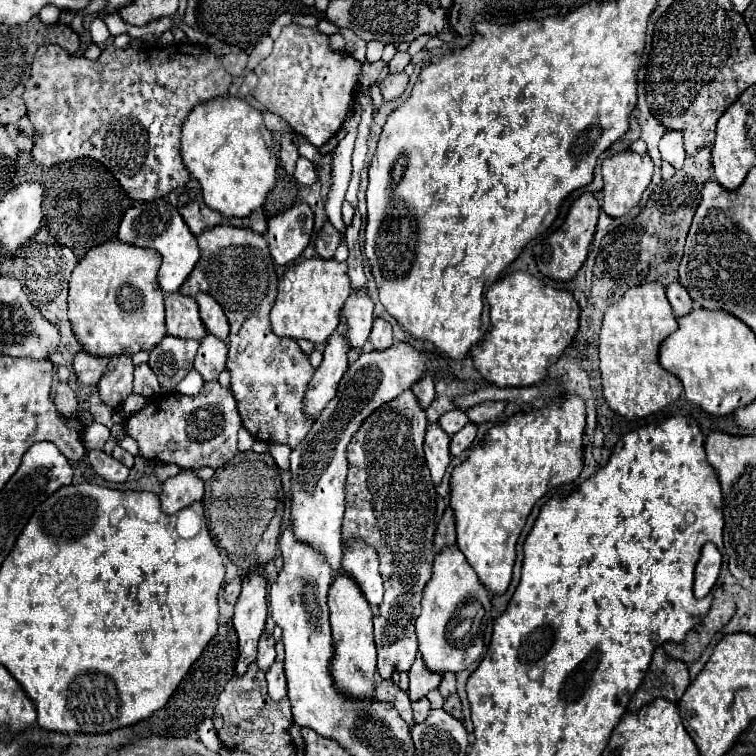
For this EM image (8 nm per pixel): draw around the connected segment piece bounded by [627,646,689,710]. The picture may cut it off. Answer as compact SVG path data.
M659 646L653 652L649 670L639 690L633 694L627 710L639 710L641 706L645 706L645 702L653 702L653 698L669 698L671 702L679 702L687 686L689 686L687 664L669 658Z

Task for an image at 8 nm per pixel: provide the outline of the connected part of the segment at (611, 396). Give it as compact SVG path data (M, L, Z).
M659 282L633 286L617 304L609 306L599 338L599 368L603 396L611 410L627 420L635 420L663 410L681 396L681 380L659 364L659 346L675 330L677 318L665 296L665 286Z

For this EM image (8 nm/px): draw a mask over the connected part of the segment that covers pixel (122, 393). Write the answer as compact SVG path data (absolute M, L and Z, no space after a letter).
M119 354L113 356L107 364L107 372L99 382L99 394L103 404L111 408L119 408L127 396L133 392L133 362L131 356Z

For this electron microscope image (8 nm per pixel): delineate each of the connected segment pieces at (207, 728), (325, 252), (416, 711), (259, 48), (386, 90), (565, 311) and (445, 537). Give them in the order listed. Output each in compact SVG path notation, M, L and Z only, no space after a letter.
M205 719L198 727L200 741L209 749L218 752L222 748L211 719Z
M325 222L323 228L321 228L319 234L317 234L317 240L315 240L317 256L319 256L319 258L333 258L339 242L341 242L341 234L333 228L333 224Z
M421 698L417 702L413 702L413 716L415 716L415 722L423 722L427 718L427 712L431 710L429 706L429 700L427 698Z
M267 36L267 38L263 38L263 40L253 48L253 52L249 54L249 64L247 64L247 68L253 70L261 60L265 60L265 58L271 54L271 50L273 50L273 40Z
M405 72L389 74L389 76L379 84L383 98L385 98L385 100L395 100L395 98L399 98L399 96L405 92L407 82L409 82L409 78L407 78Z
M513 272L487 290L491 306L489 338L471 346L473 366L490 384L499 388L539 384L547 366L555 362L579 328L579 304L567 290L545 286L529 272Z
M447 506L437 530L435 530L435 548L437 552L447 544L455 542L455 516L453 516L453 508Z

